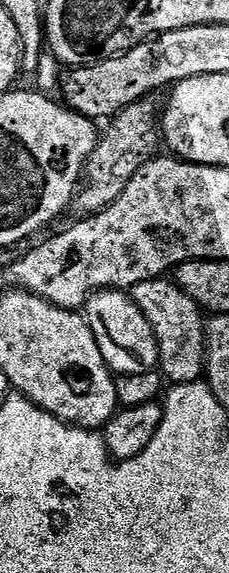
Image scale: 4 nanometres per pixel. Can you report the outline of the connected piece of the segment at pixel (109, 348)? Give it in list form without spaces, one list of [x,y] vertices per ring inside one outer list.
[[[96,291],[85,306],[87,326],[101,347],[101,355],[112,374],[137,375],[147,369],[155,369],[159,364],[159,348],[153,327],[130,296],[123,291]]]

